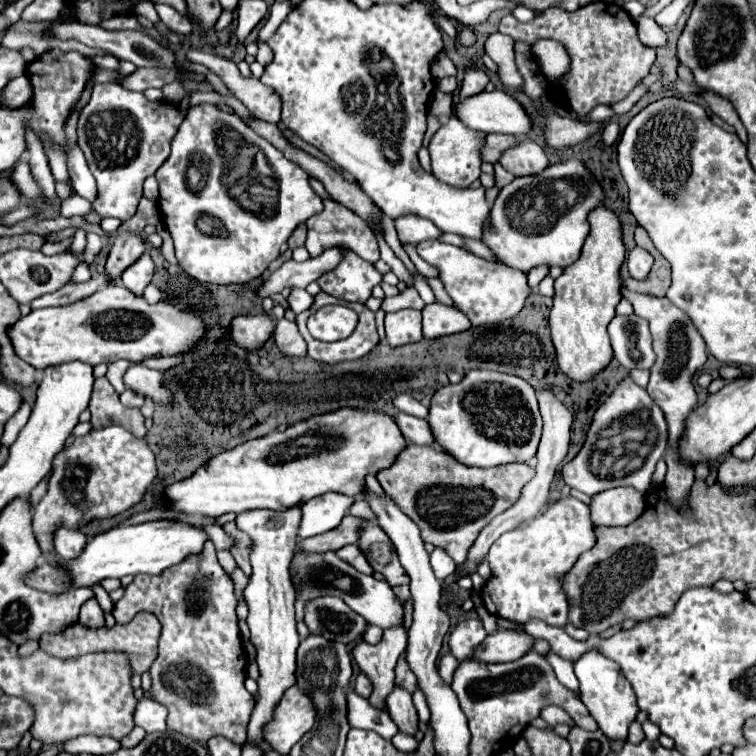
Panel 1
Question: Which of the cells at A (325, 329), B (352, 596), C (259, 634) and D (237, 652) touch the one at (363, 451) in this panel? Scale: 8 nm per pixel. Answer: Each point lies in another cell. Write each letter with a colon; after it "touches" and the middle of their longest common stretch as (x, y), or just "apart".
A: apart
B: apart
C: touches (269, 509)
D: apart

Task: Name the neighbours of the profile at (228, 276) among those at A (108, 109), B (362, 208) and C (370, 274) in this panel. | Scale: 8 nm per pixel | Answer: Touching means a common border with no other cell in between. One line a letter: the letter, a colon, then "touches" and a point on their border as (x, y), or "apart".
A: touches (170, 144)
B: touches (277, 148)
C: apart

